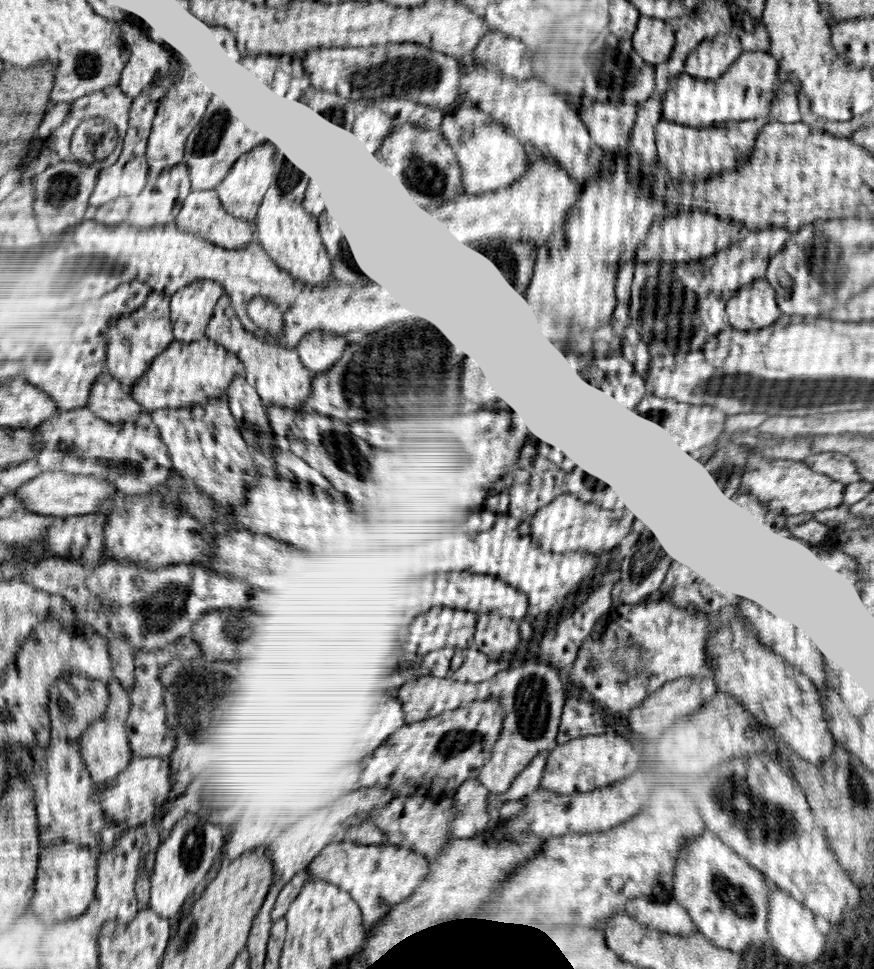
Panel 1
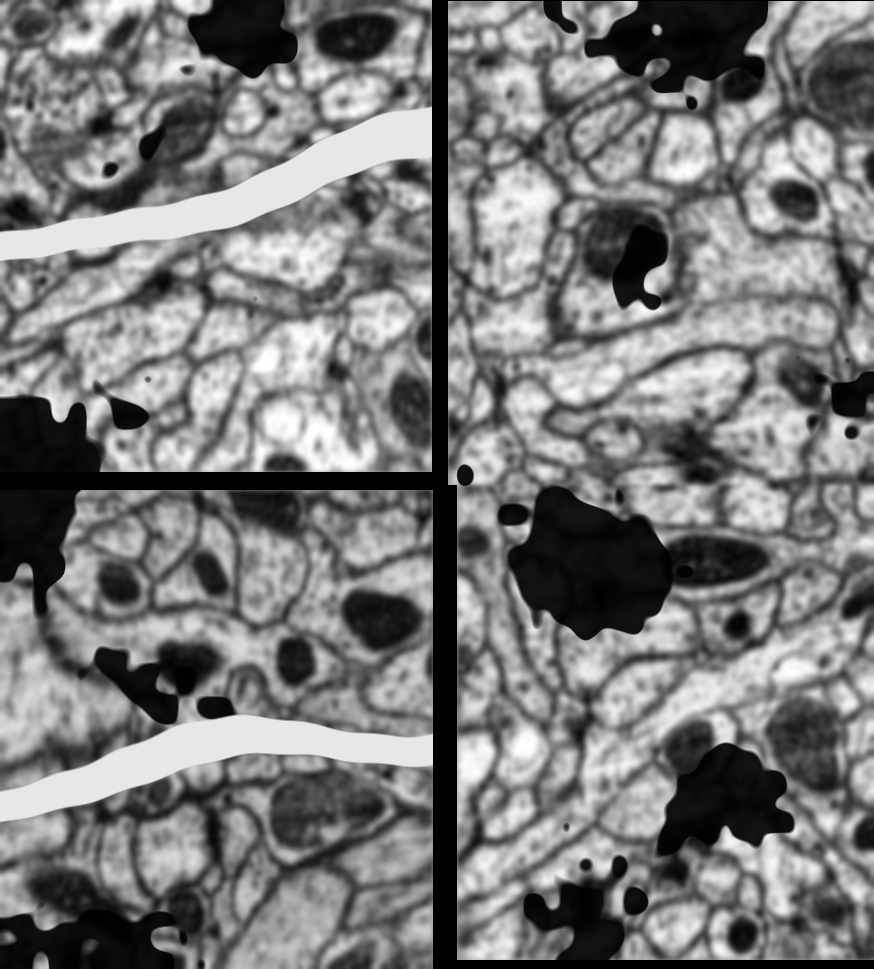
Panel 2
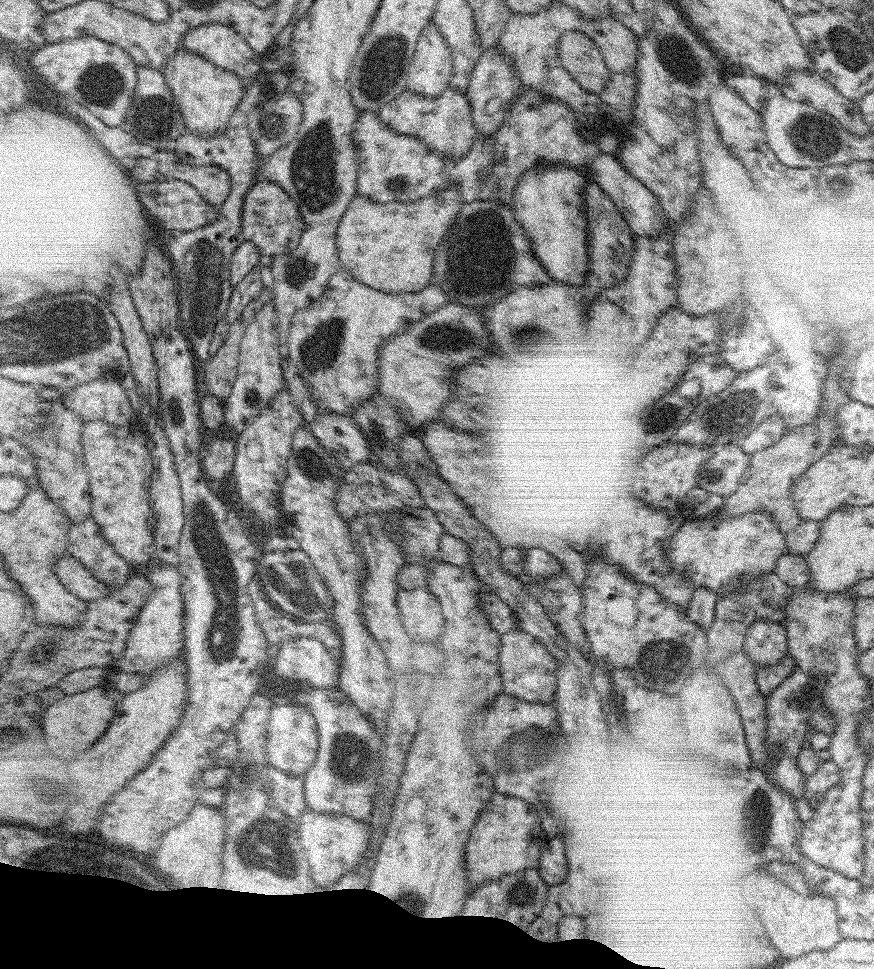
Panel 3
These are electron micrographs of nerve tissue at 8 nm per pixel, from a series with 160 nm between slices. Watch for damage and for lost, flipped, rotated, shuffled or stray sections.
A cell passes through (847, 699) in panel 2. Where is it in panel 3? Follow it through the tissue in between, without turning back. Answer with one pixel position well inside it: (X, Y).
(770, 430)

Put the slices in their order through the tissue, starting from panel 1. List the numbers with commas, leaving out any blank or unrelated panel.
1, 3, 2

